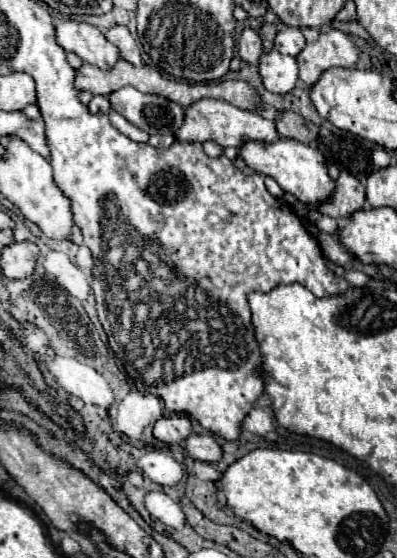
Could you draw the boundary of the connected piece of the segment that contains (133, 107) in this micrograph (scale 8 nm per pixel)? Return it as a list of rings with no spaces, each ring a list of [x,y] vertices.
[[[132,86],[108,94],[108,100],[112,100],[112,110],[148,134],[174,134],[184,120],[184,108],[180,104],[164,96],[142,94]]]

